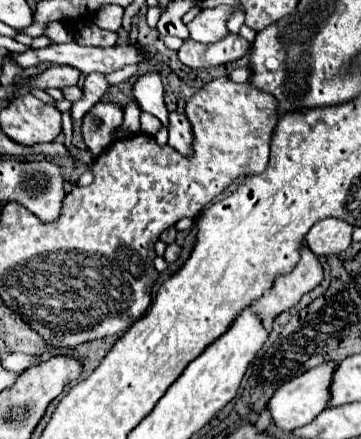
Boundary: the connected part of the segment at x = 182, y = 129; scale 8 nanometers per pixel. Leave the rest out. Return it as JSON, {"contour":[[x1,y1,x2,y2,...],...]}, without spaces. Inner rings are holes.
{"contour":[[169,112,169,142,177,152,183,152,183,156,191,154,191,124,187,122,185,114]]}

